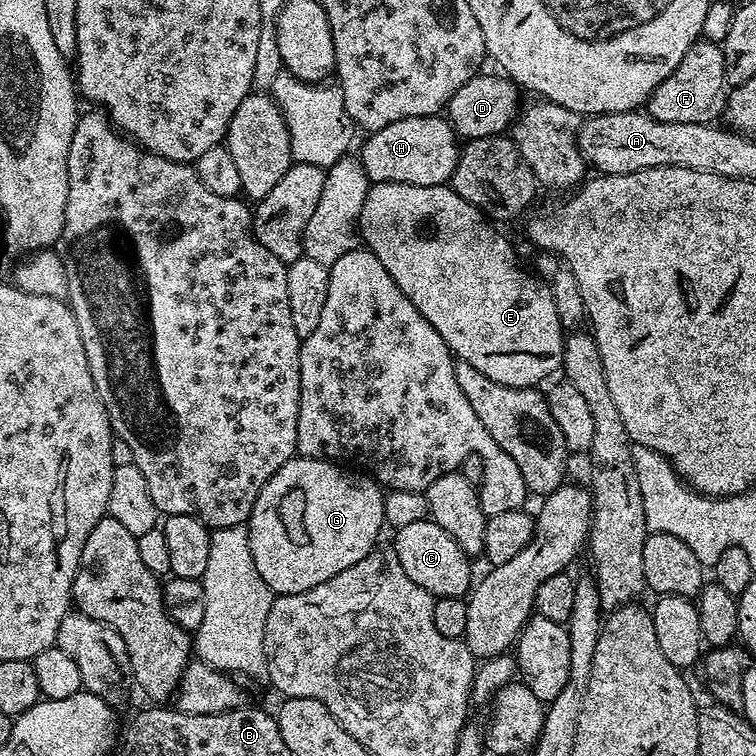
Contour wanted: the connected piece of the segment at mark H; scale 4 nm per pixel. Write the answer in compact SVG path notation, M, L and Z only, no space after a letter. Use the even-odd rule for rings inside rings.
M443 115L415 116L390 122L382 130L367 133L364 145L358 151L360 164L372 184L398 182L410 186L438 186L448 184L462 147L452 125Z

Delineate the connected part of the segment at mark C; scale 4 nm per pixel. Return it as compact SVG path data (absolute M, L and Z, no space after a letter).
M431 520L413 522L410 526L395 529L396 541L390 544L392 551L398 554L398 562L402 562L402 570L410 577L410 582L422 586L433 598L442 596L467 597L474 584L474 575L470 565L470 557L454 542L442 526Z

